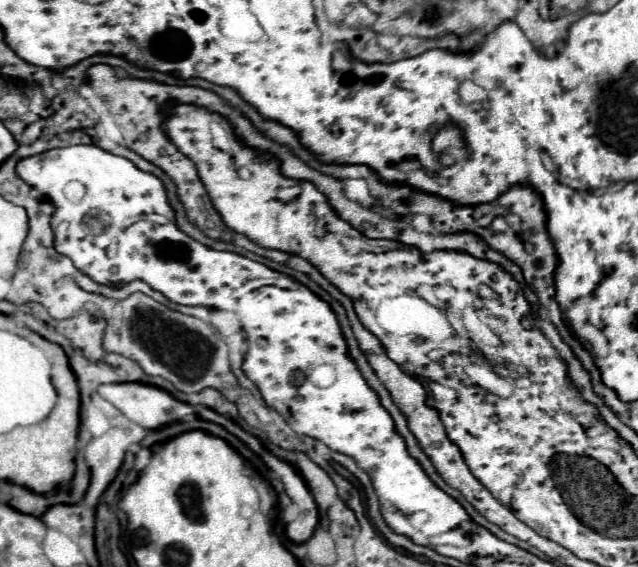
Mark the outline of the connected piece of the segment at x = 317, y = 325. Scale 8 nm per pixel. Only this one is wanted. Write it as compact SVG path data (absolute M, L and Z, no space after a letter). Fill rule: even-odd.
M99 146L53 148L45 150L43 154L23 158L17 162L17 176L39 190L55 206L51 216L55 250L71 258L75 268L93 278L97 284L123 286L133 280L143 280L153 290L159 290L169 302L235 312L243 322L245 334L249 336L249 348L241 368L245 376L259 388L265 404L275 408L299 436L317 438L331 450L351 456L359 468L369 475L379 500L379 510L383 512L383 520L387 520L387 526L393 532L411 536L415 544L427 546L429 538L469 522L463 506L439 490L427 478L417 460L407 454L405 440L395 432L391 416L381 406L377 394L367 386L355 362L349 358L333 310L309 288L301 284L297 288L279 288L275 286L275 276L279 276L279 272L269 270L265 264L233 252L217 252L191 240L175 226L173 210L167 204L161 180L139 170L131 160L105 152ZM147 214L163 216L165 222L151 222L147 220Z

